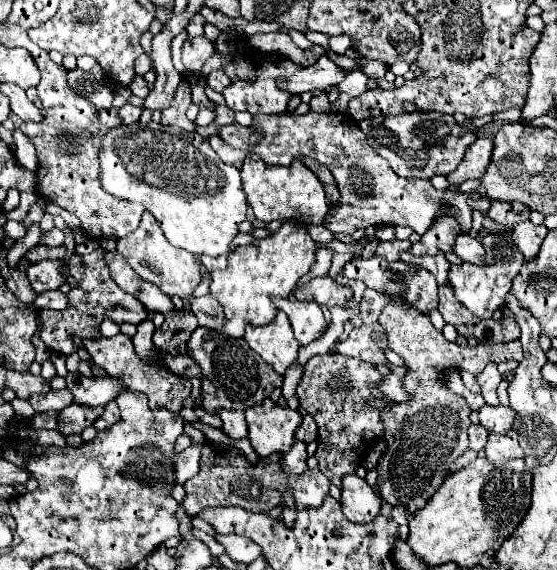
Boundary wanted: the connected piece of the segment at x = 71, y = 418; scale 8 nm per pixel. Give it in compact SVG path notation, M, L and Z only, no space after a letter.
M73 403L73 405L69 405L69 407L65 407L61 413L59 413L59 417L57 417L57 431L61 433L61 435L73 435L73 433L77 433L77 435L81 435L83 433L83 429L85 427L89 427L89 425L93 425L95 423L95 419L99 417L103 413L103 407L83 407L83 405L77 405L77 403Z

